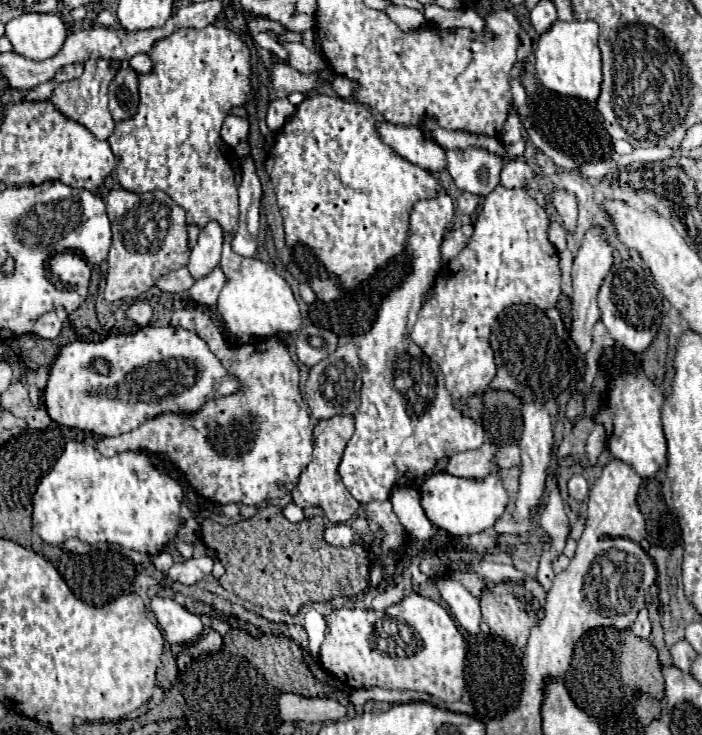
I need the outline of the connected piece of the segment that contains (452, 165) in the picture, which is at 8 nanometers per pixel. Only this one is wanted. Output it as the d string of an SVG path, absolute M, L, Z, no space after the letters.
M484 148L446 150L446 160L450 176L464 192L488 196L500 184L502 158L484 152Z

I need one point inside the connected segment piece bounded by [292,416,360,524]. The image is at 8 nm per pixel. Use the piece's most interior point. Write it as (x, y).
(320, 485)

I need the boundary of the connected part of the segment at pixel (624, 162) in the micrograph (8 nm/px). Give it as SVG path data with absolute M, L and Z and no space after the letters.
M654 146L653 148L635 149L631 154L624 155L620 158L620 166L627 166L632 162L655 162L667 159L672 156L677 150L669 148L669 146L659 147Z

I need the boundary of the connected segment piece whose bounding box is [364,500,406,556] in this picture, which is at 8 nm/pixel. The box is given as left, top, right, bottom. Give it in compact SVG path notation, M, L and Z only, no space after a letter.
M384 500L384 502L368 502L364 504L364 510L366 510L366 516L368 520L372 520L374 524L378 524L386 538L380 540L380 546L382 546L382 554L390 554L390 550L398 550L404 542L404 526L400 524L398 516L394 514L392 510L392 504L390 500Z

